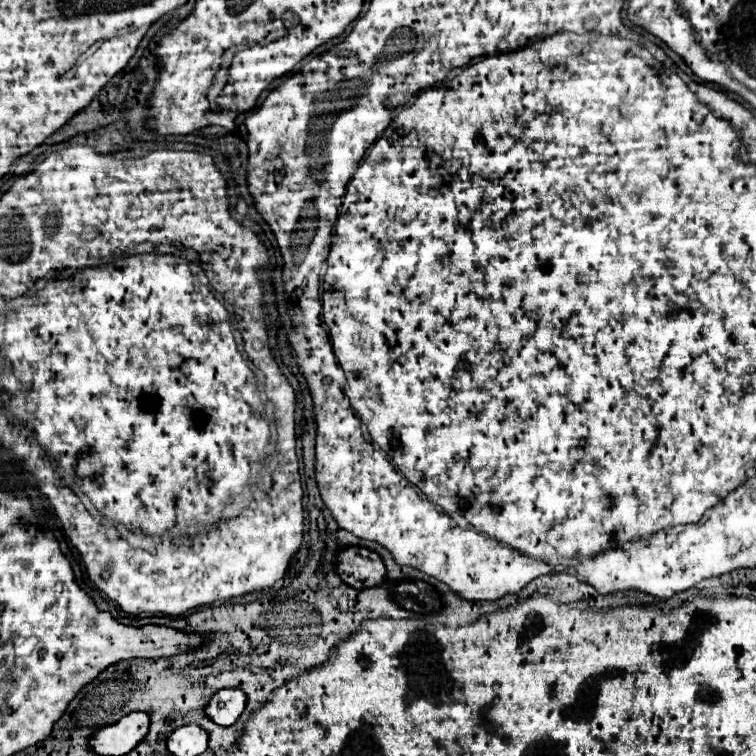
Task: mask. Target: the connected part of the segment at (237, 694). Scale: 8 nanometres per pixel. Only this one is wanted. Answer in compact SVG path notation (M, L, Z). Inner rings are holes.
M222 689L218 691L206 705L204 705L204 713L206 717L210 717L216 725L222 727L230 727L244 711L246 705L246 695L238 689Z

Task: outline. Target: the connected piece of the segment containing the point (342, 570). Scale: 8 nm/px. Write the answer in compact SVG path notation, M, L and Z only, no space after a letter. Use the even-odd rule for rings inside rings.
M346 547L336 553L336 573L346 585L368 589L384 581L384 563L376 551Z

